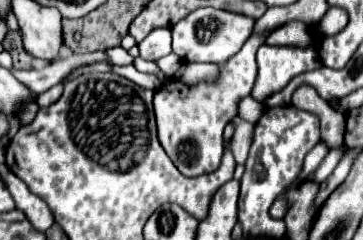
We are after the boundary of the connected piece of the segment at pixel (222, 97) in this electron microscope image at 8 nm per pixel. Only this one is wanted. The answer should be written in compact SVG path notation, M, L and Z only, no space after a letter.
M262 35L250 37L230 61L220 65L220 79L216 83L186 87L180 81L168 79L162 83L162 87L154 91L153 110L158 123L158 139L172 163L186 177L212 173L214 169L218 169L220 159L224 155L222 131L230 123L230 117L236 115L238 101L250 95L256 83L258 67L254 53L258 45L262 45L262 41Z

